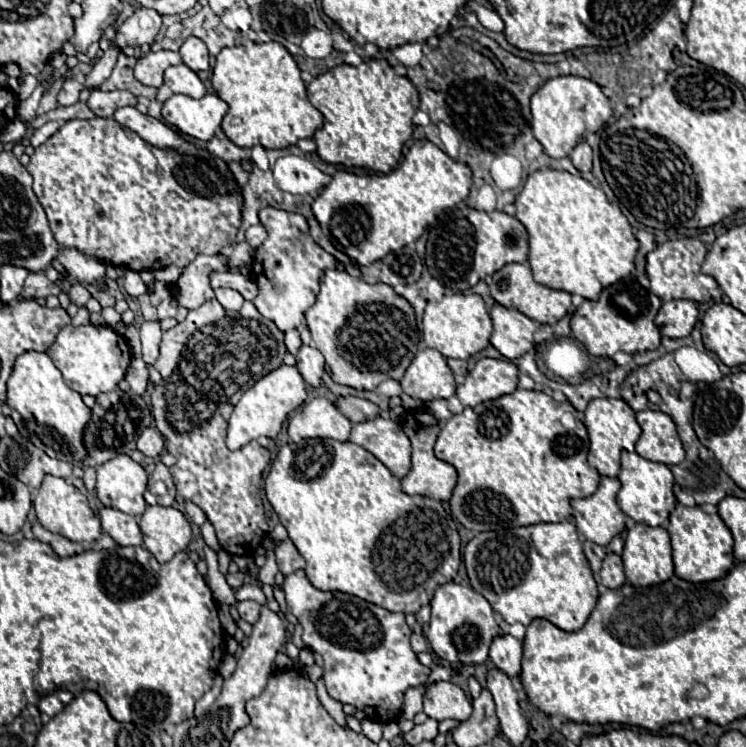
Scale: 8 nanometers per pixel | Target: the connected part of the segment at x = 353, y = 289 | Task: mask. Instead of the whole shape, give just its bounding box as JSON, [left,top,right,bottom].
[305,269,419,391]

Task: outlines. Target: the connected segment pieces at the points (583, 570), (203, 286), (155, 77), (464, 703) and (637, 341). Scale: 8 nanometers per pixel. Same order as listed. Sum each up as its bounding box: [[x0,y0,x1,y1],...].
[[463,521,597,631],[175,255,251,309],[135,51,181,87],[423,681,471,721],[571,271,661,357]]

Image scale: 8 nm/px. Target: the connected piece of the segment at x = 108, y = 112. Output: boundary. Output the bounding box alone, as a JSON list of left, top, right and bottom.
[87,89,137,117]

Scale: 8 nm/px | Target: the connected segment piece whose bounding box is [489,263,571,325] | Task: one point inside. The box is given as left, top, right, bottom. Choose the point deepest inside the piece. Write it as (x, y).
(513, 286)

